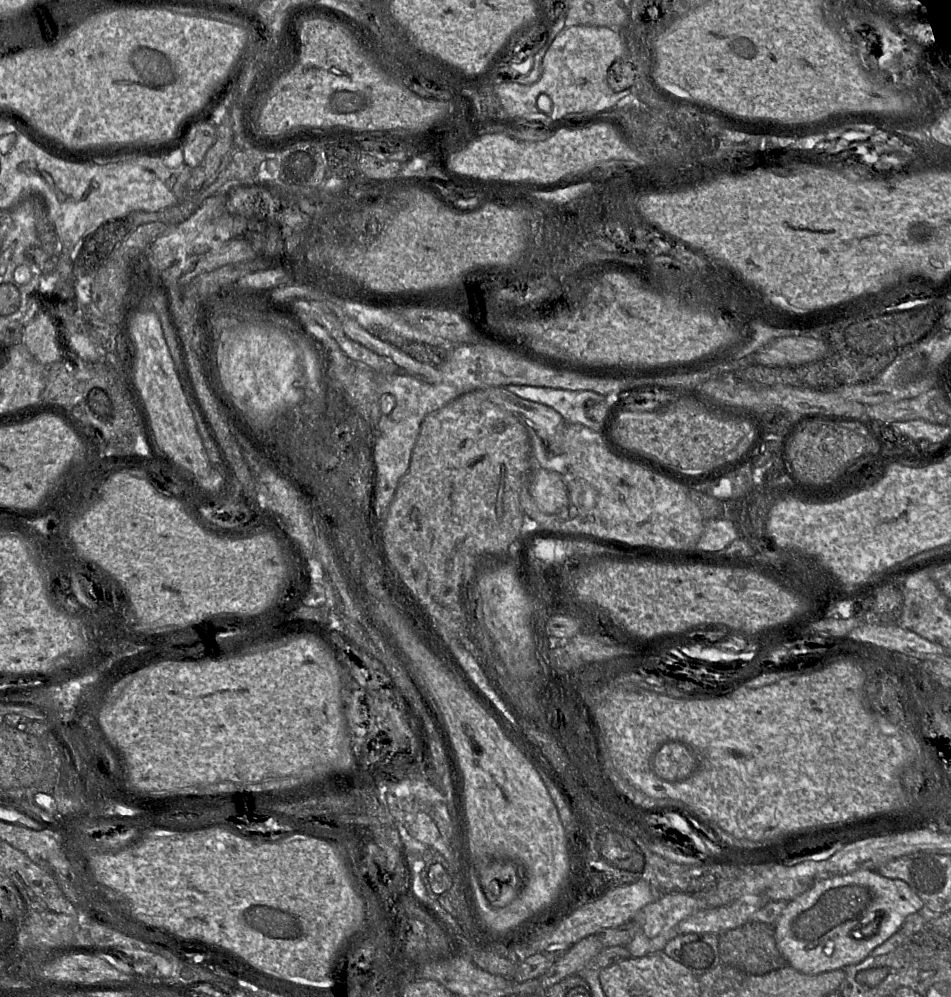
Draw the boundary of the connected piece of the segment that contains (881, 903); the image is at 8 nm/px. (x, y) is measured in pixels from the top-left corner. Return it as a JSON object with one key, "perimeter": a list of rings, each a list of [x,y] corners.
{"perimeter":[[[857,870],[821,880],[790,900],[773,925],[776,945],[787,964],[803,974],[817,975],[843,969],[870,956],[872,950],[900,930],[907,916],[923,906],[920,897],[903,880],[881,876],[876,870]]]}

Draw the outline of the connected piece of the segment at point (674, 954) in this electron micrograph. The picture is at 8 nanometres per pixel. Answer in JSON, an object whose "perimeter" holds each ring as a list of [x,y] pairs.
{"perimeter":[[[713,933],[679,934],[667,942],[663,953],[688,968],[696,977],[721,963],[719,936]]]}

